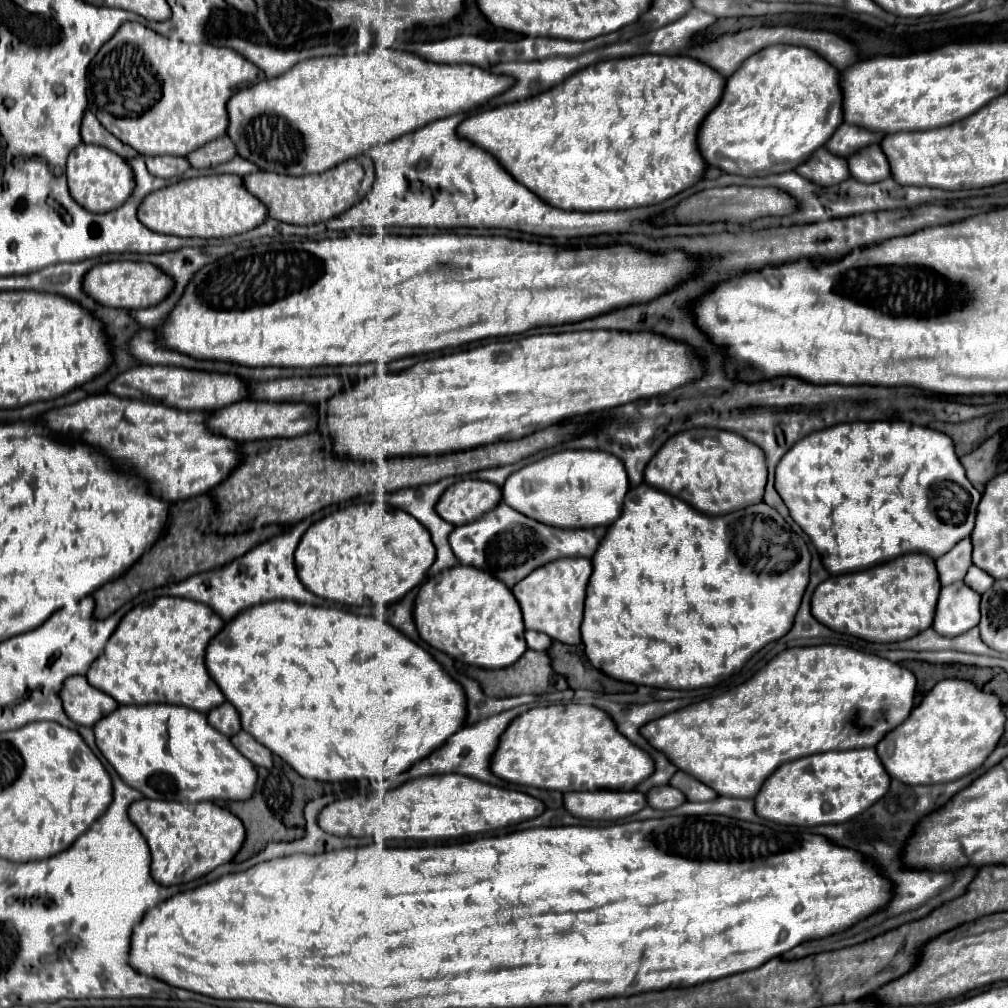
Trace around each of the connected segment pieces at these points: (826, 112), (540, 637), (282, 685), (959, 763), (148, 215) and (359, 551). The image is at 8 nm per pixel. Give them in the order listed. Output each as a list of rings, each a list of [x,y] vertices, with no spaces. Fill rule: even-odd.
[[[772,45],[748,57],[736,73],[726,79],[720,103],[706,115],[698,131],[698,151],[704,161],[730,175],[764,177],[796,169],[816,149],[824,147],[836,127],[842,123],[842,93],[838,69],[822,61],[818,53],[806,47]]]
[[[526,631],[526,643],[528,643],[528,649],[532,649],[532,651],[546,651],[550,647],[552,639],[540,631]]]
[[[268,601],[262,605],[254,605],[244,609],[234,617],[234,621],[226,623],[222,631],[212,637],[206,649],[206,669],[214,683],[224,693],[226,701],[236,707],[240,713],[242,729],[250,733],[258,743],[270,749],[274,755],[286,761],[294,771],[298,771],[306,779],[318,781],[346,781],[346,779],[368,779],[368,781],[386,781],[396,777],[398,773],[410,769],[416,761],[428,757],[434,749],[438,749],[450,735],[454,735],[466,719],[466,697],[464,689],[442,669],[442,665],[418,643],[402,635],[396,627],[376,617],[362,617],[340,609],[316,607],[294,601]]]
[[[944,679],[932,687],[932,691],[922,699],[918,707],[910,713],[910,717],[886,733],[886,737],[878,743],[878,757],[892,779],[898,779],[906,785],[934,785],[934,783],[948,783],[960,779],[974,769],[978,769],[984,759],[994,751],[998,739],[1004,733],[1006,715],[1000,707],[1000,701],[994,693],[986,693],[976,689],[972,681],[962,679]]]
[[[210,175],[182,179],[146,195],[138,207],[138,219],[148,229],[164,235],[198,237],[198,233],[214,233],[214,237],[232,237],[262,225],[268,219],[268,209],[254,195],[246,193],[238,175]]]
[[[376,501],[350,505],[310,525],[294,559],[300,581],[318,597],[346,605],[364,601],[388,605],[422,583],[434,563],[434,545],[430,533],[410,513]]]

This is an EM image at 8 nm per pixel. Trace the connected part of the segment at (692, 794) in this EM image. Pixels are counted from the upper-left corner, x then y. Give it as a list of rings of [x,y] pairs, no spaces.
[[[676,771],[674,777],[670,779],[670,785],[676,787],[678,791],[682,791],[686,795],[686,801],[712,801],[718,797],[718,793],[714,789],[710,789],[708,785],[682,773],[682,771]]]

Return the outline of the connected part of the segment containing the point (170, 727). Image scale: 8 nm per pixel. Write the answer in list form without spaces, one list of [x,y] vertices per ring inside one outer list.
[[[168,703],[150,705],[120,705],[112,715],[104,717],[94,725],[94,737],[100,753],[116,769],[120,779],[138,789],[148,799],[168,799],[168,801],[244,801],[252,797],[256,787],[254,765],[230,743],[230,739],[208,725],[206,715],[192,711],[188,707],[176,707]]]

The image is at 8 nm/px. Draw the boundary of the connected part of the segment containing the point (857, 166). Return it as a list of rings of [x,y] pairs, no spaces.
[[[880,145],[862,147],[858,153],[846,157],[846,163],[850,175],[858,177],[858,181],[884,181],[890,177],[890,167]]]

